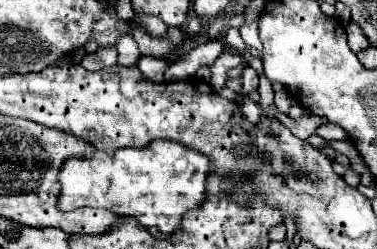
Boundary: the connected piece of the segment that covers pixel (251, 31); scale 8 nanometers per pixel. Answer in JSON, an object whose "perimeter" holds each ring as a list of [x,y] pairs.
{"perimeter":[[[255,18],[253,22],[249,22],[249,24],[241,26],[241,28],[239,28],[239,32],[241,32],[243,42],[245,42],[249,48],[257,50],[259,54],[263,52],[263,46],[261,46],[261,40],[259,40],[259,18]]]}

